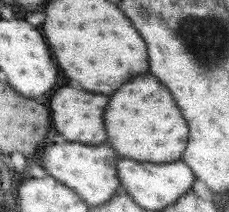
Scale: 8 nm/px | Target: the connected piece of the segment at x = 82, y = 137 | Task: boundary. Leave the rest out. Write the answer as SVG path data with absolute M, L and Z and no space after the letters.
M73 86L59 88L51 102L51 108L55 112L53 126L59 130L59 134L63 134L71 142L85 142L87 145L103 144L107 140L105 112L109 102L111 102L111 96L105 96L105 94L93 94Z

